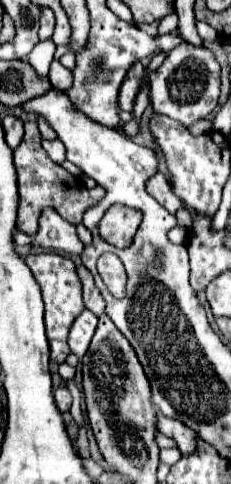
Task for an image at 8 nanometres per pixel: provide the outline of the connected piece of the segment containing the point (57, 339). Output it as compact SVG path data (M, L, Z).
M42 252L42 254L28 254L24 258L26 266L32 270L36 282L40 284L42 290L42 298L46 304L46 336L48 336L48 344L50 344L50 358L58 364L62 364L70 352L66 338L68 338L68 330L72 326L72 322L78 318L78 314L84 310L84 302L82 302L82 284L80 278L76 274L76 266L70 258L54 254L54 252Z

